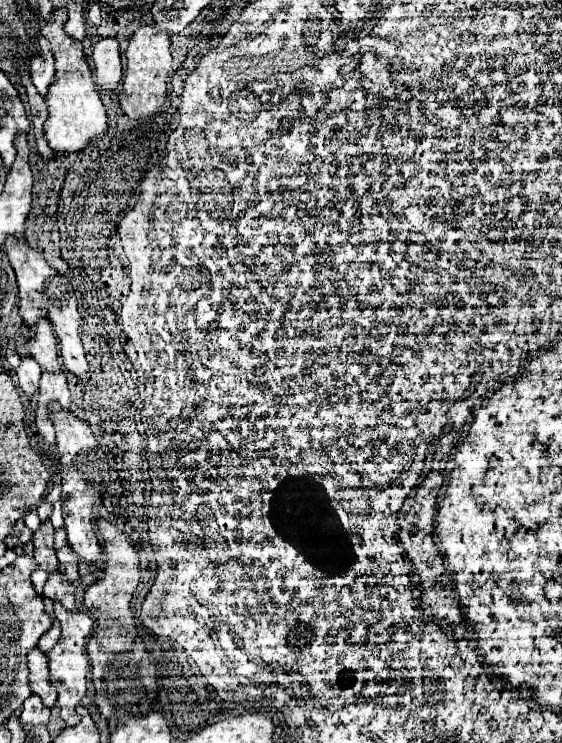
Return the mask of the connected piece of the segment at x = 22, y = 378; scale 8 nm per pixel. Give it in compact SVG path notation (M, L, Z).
M26 357L26 359L22 359L20 367L16 369L16 375L18 375L18 385L24 391L24 395L32 397L38 391L38 383L40 383L40 375L42 375L40 365L32 357Z

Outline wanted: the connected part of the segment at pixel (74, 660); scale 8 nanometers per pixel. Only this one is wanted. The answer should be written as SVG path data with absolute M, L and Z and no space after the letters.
M54 603L54 615L62 625L62 635L56 643L56 647L48 653L48 667L50 667L50 681L58 691L58 705L60 705L60 717L66 725L78 725L80 717L76 714L76 705L86 693L86 675L90 671L86 645L92 635L94 621L84 613L68 613L60 603Z

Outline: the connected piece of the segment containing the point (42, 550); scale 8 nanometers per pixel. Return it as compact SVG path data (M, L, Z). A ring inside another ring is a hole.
M50 521L42 523L42 527L34 531L32 543L34 543L34 559L38 563L38 569L32 573L32 585L36 593L42 595L48 575L58 571L58 561L56 561L56 551L54 551L54 527Z

